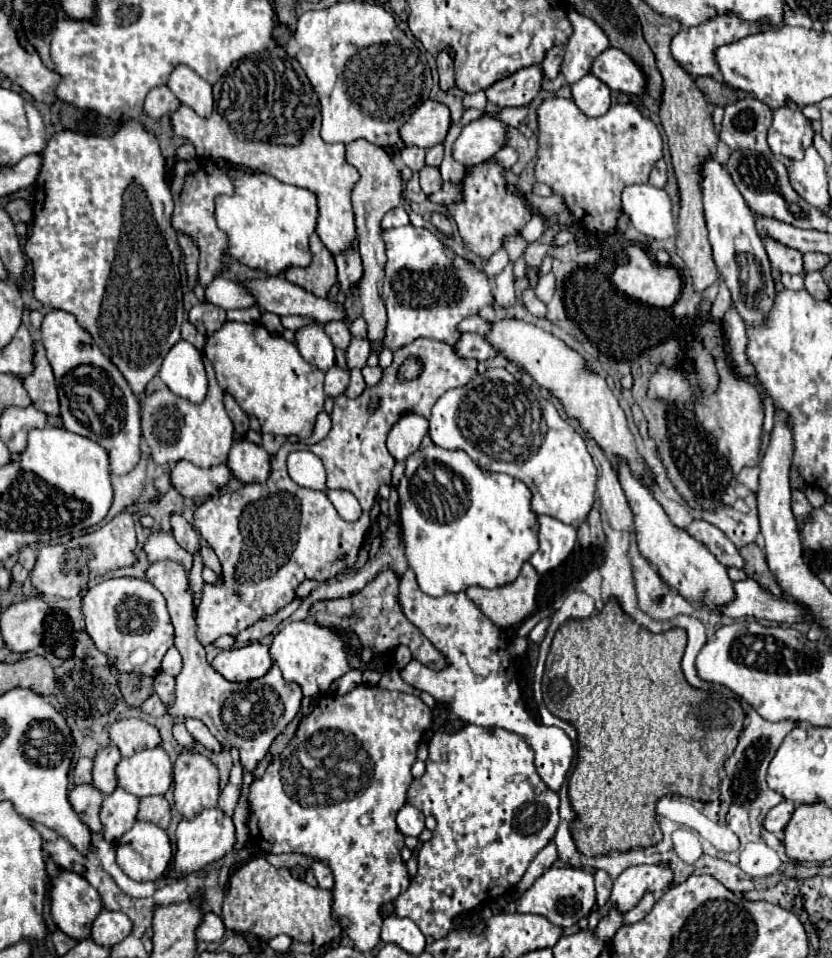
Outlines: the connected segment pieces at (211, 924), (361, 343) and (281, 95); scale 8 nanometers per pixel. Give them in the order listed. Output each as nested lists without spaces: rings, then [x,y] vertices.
[[[208,911],[208,913],[204,915],[204,921],[202,921],[202,925],[198,927],[196,935],[198,935],[200,941],[222,941],[224,931],[226,931],[226,929],[224,929],[224,925],[222,925],[222,919],[216,917],[212,911]]]
[[[352,337],[348,349],[346,349],[346,363],[348,363],[348,369],[356,369],[356,367],[364,367],[366,365],[366,359],[370,355],[370,343],[368,339],[356,339]]]
[[[282,47],[266,49],[262,53],[250,53],[244,59],[240,59],[238,63],[234,63],[220,77],[220,81],[214,83],[214,113],[212,113],[212,117],[198,117],[196,113],[190,111],[189,107],[180,105],[170,115],[170,121],[172,121],[174,135],[190,141],[196,147],[198,157],[226,159],[234,165],[262,171],[262,173],[268,173],[284,183],[312,191],[318,197],[316,233],[334,255],[356,245],[356,227],[354,227],[350,193],[352,193],[352,187],[360,175],[352,165],[346,163],[342,143],[328,145],[322,141],[318,95],[314,93],[306,73],[296,63],[296,59],[290,59]]]

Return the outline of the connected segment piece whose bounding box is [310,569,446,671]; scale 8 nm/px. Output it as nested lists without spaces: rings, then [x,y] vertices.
[[[388,569],[382,571],[374,581],[370,581],[362,591],[346,597],[346,599],[332,599],[332,601],[318,601],[312,605],[310,615],[320,625],[332,625],[342,631],[354,631],[362,643],[362,647],[372,647],[374,655],[384,655],[396,649],[398,645],[406,645],[412,651],[412,659],[424,663],[426,667],[438,671],[446,665],[442,653],[412,625],[400,605],[398,605],[398,577]]]

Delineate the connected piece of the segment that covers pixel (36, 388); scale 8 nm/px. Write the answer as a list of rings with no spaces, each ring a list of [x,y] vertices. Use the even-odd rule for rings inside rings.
[[[34,341],[34,371],[24,379],[24,387],[32,399],[32,405],[46,415],[58,415],[58,393],[52,375],[52,367],[44,355],[42,341]]]

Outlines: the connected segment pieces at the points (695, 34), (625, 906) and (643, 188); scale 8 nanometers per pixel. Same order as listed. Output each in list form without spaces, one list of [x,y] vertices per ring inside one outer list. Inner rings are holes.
[[[720,13],[700,25],[686,29],[682,27],[680,33],[672,39],[672,55],[682,65],[682,69],[686,69],[692,77],[700,77],[700,75],[714,77],[720,71],[716,65],[716,49],[720,49],[720,45],[730,45],[732,41],[740,41],[740,37],[762,33],[770,27],[772,25],[752,25],[752,21],[740,21],[740,17],[736,17],[734,13]]]
[[[636,865],[628,867],[614,881],[610,901],[604,905],[602,915],[606,915],[610,905],[618,905],[620,911],[630,911],[648,891],[666,891],[674,881],[674,871],[668,865]]]
[[[626,185],[622,189],[622,213],[626,213],[636,231],[650,239],[674,237],[670,199],[664,189],[652,185]]]

